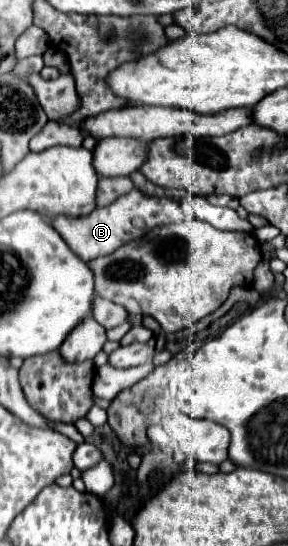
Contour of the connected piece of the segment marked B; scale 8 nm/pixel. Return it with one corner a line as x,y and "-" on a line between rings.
133,189
127,195
115,199
111,205
93,209
89,215
81,215
81,217
57,215
51,219
51,227
63,237
63,241
71,247
71,251
87,263
99,255
113,253
119,245
133,241
135,237
141,237
143,233
147,233
147,229
153,229
155,225
181,221
181,219
183,213
177,201
167,197
149,197

